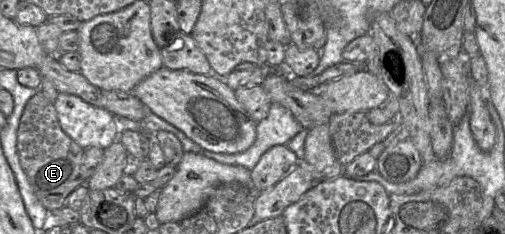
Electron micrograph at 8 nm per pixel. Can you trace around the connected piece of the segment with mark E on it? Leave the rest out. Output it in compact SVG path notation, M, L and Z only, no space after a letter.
M41 89L25 105L18 127L17 151L35 195L49 212L63 208L69 195L88 181L81 173L85 149L62 130L54 103Z

